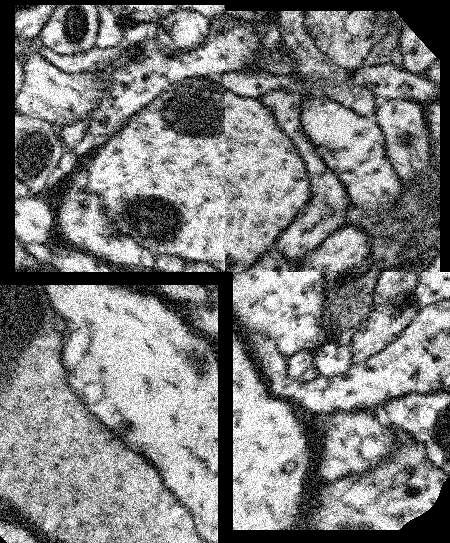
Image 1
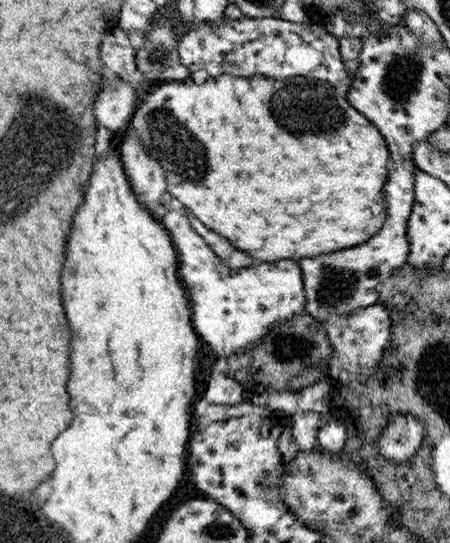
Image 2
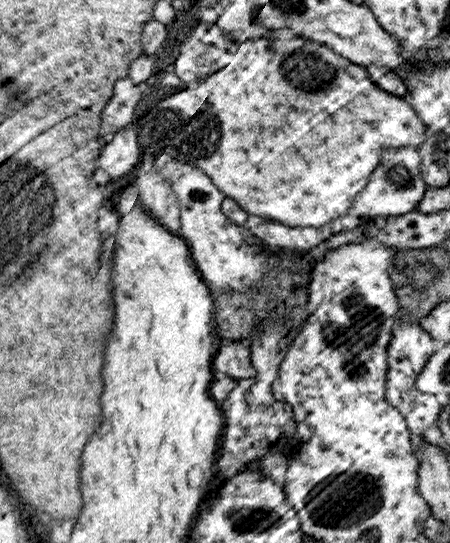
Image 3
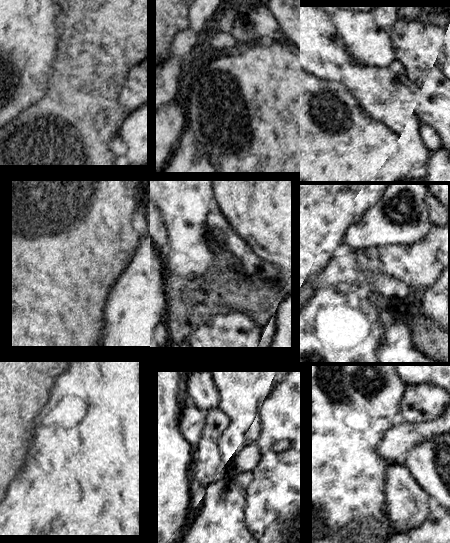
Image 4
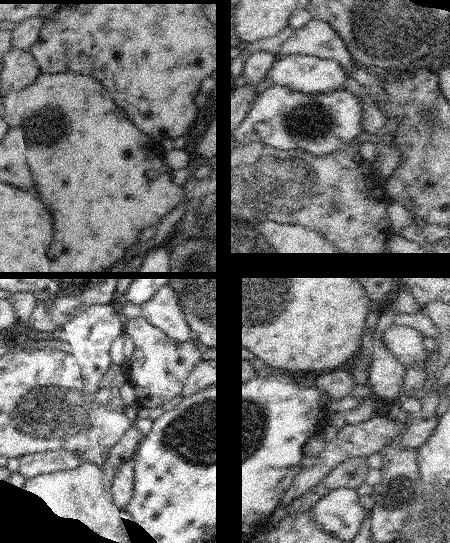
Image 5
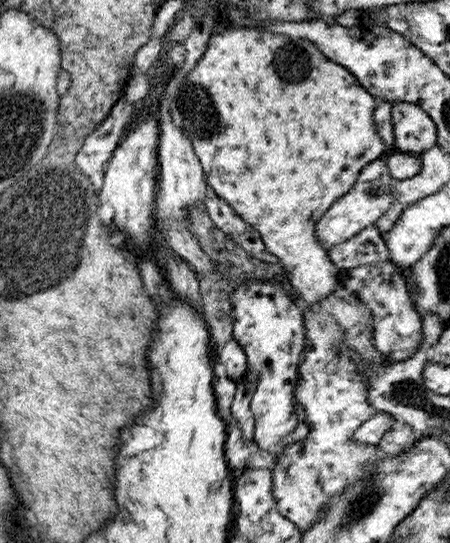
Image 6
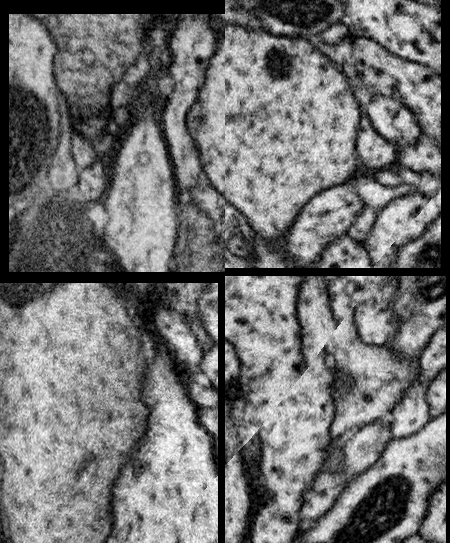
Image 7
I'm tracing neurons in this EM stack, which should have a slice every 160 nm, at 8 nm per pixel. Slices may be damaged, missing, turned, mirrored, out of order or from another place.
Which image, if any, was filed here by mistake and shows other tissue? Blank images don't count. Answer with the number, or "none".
5

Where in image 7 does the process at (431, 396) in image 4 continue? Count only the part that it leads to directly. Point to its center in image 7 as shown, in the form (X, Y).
(441, 395)

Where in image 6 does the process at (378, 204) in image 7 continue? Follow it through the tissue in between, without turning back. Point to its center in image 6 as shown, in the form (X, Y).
(437, 167)

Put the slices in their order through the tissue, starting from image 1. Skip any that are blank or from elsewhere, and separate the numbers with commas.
1, 2, 3, 4, 6, 7

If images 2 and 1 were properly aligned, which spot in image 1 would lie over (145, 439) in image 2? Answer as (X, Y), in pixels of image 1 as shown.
(268, 433)

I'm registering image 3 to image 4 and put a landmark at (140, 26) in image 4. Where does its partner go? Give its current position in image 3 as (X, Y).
(100, 74)

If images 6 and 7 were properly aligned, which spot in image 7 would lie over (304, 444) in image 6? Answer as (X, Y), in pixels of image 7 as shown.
(318, 445)

